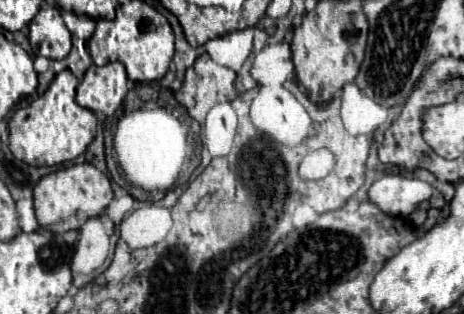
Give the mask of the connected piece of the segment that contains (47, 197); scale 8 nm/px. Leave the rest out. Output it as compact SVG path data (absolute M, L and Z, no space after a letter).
M90 163L72 165L60 171L54 171L40 179L34 189L34 209L42 229L62 235L66 231L78 229L86 219L98 217L114 199L114 191L110 179Z

